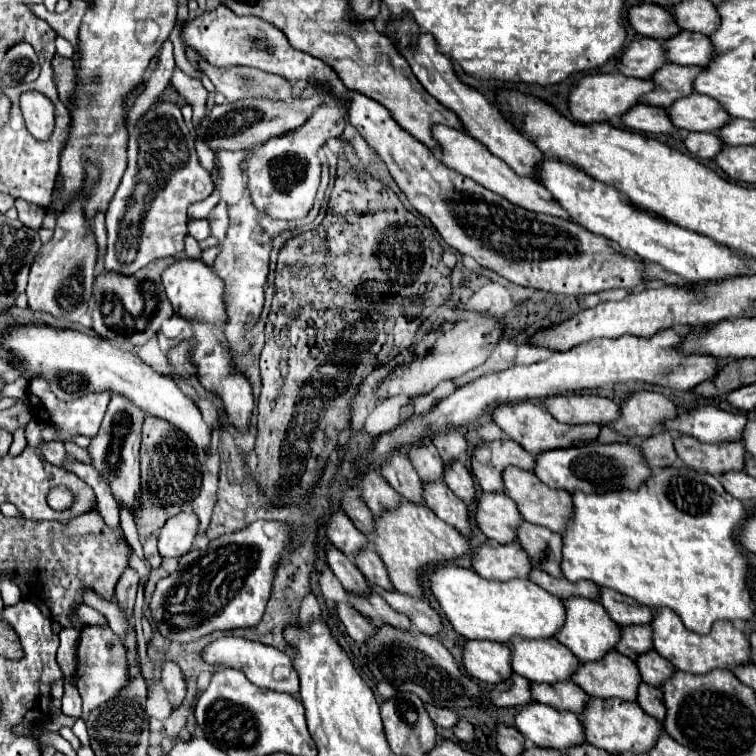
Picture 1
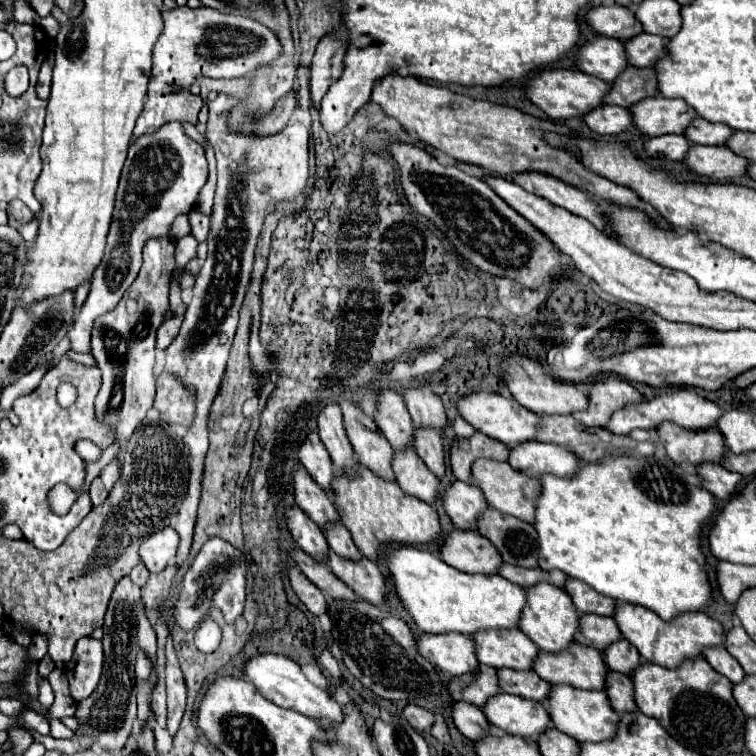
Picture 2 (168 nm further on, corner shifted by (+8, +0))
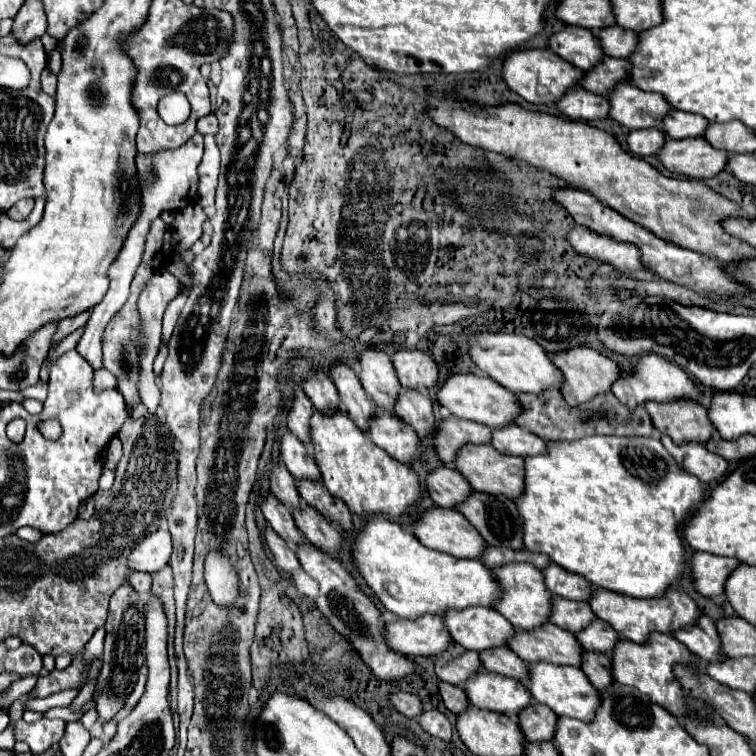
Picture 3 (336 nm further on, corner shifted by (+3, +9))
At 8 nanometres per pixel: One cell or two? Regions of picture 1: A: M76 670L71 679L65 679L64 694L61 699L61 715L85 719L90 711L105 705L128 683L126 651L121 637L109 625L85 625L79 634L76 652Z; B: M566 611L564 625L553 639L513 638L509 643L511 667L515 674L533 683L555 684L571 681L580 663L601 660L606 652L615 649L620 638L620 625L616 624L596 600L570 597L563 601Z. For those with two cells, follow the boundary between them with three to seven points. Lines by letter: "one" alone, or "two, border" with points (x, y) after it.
A: two, border (71, 678), (80, 697), (81, 718)
B: two, border (553, 639), (557, 639), (567, 647), (580, 662)

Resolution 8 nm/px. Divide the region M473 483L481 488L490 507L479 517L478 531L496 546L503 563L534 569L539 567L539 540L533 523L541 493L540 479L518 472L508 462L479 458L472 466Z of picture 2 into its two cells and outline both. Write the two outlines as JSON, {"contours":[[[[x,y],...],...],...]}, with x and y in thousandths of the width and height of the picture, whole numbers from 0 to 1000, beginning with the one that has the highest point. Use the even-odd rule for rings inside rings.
{"contours":[[[[634,606],[624,616],[626,639],[636,646],[646,667],[660,677],[673,680],[687,688],[705,693],[709,685],[709,668],[716,652],[714,634],[704,634],[685,624],[672,611]]],[[[647,671],[634,684],[631,704],[656,722],[665,745],[697,753],[713,750],[713,714],[705,693]]]]}

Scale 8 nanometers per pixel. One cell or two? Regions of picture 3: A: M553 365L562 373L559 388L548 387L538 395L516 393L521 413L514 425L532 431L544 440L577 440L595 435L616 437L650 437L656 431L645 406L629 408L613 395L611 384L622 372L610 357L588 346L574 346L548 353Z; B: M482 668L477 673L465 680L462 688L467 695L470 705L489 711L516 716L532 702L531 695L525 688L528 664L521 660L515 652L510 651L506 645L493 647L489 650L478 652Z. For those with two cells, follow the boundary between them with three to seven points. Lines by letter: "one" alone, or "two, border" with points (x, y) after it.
A: two, border (558, 388), (564, 400), (571, 405), (584, 402), (596, 394), (609, 390)
B: two, border (482, 668), (505, 676), (511, 676), (523, 682)

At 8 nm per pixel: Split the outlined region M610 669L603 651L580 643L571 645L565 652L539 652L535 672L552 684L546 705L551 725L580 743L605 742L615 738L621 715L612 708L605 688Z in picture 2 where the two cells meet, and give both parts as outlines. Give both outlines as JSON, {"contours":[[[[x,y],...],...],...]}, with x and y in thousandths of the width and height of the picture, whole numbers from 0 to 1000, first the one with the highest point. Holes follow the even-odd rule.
{"contours":[[[[767,851],[747,862],[713,862],[708,889],[730,906],[754,906],[767,913],[800,914],[807,885],[798,861]]],[[[730,906],[722,930],[729,959],[767,983],[800,981],[813,976],[821,946],[810,937],[800,914],[767,913],[754,906]]]]}

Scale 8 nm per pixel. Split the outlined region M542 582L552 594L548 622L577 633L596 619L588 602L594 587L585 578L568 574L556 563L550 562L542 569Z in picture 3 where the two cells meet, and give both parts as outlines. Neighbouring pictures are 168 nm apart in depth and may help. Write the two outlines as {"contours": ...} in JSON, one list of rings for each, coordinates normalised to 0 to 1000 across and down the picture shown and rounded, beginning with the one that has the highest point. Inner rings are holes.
{"contours":[[[[728,743],[717,753],[717,770],[730,788],[757,795],[778,796],[786,776],[762,759],[751,759],[735,745]]],[[[730,788],[725,823],[747,835],[763,837],[776,829],[784,819],[788,819],[788,815],[779,804],[779,796],[757,795]]]]}

